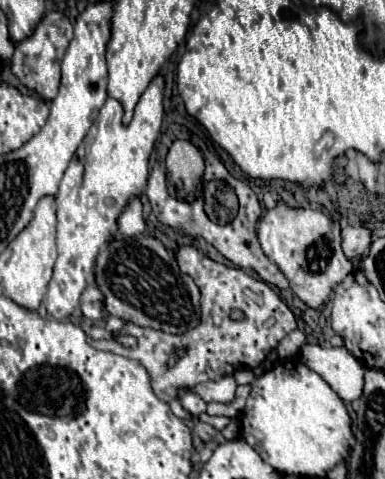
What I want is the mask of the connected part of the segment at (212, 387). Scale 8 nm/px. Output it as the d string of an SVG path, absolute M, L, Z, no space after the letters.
M223 376L215 382L203 382L203 384L195 386L195 390L189 390L189 392L195 392L205 402L231 402L235 396L235 388L237 388L235 378Z

